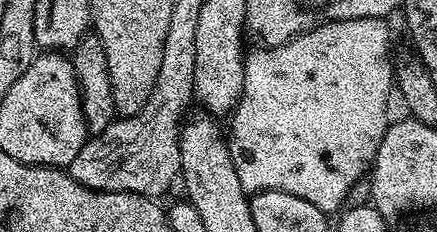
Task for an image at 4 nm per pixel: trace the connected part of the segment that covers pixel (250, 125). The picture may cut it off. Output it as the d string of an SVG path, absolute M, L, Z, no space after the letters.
M383 17L326 21L318 29L298 33L286 45L257 47L254 53L252 50L246 56L243 91L241 98L237 101L236 109L231 114L233 126L227 129L227 140L233 166L239 175L239 183L243 183L246 194L262 193L268 189L287 191L291 195L299 195L303 199L307 199L307 203L315 203L315 207L319 207L319 211L323 211L327 215L336 214L350 200L353 186L366 176L367 170L372 166L375 155L379 151L379 143L391 124L389 92L392 94L395 89L395 65L392 60L389 62L389 23Z

